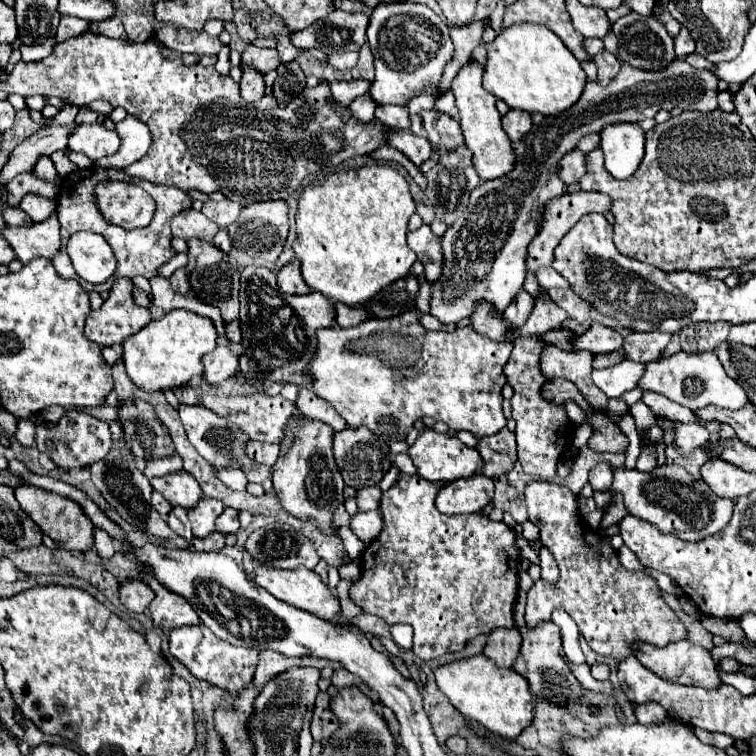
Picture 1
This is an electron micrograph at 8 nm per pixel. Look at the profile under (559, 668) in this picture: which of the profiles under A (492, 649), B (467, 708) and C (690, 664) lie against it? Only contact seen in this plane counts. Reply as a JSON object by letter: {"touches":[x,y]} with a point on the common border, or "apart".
{"A":{"touches":[519,649]},"B":{"touches":[525,680]},"C":"apart"}

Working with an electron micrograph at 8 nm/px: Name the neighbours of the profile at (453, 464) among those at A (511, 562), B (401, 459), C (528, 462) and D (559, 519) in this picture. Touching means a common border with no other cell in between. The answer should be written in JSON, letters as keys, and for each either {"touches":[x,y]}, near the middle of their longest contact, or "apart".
{"A":{"touches":[429,480]},"B":{"touches":[413,462]},"C":"apart","D":"apart"}

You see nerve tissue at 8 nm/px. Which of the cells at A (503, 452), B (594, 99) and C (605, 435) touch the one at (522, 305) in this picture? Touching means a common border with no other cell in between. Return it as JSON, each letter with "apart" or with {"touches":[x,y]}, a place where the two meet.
{"A":"apart","B":{"touches":[513,299]},"C":"apart"}

